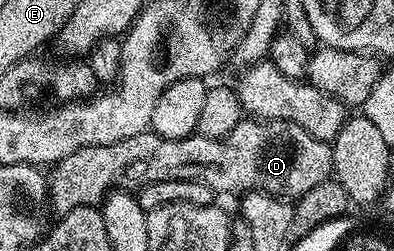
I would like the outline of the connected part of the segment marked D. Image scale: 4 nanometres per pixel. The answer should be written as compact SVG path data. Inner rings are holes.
M242 119L235 131L225 137L194 135L167 139L146 131L131 135L131 139L119 139L119 143L83 147L52 166L47 180L52 212L54 209L57 215L64 215L75 207L100 206L116 189L139 191L144 185L164 181L207 183L217 195L244 195L256 191L282 199L296 199L332 177L330 142L315 139L311 131L303 131L303 127L290 121Z

